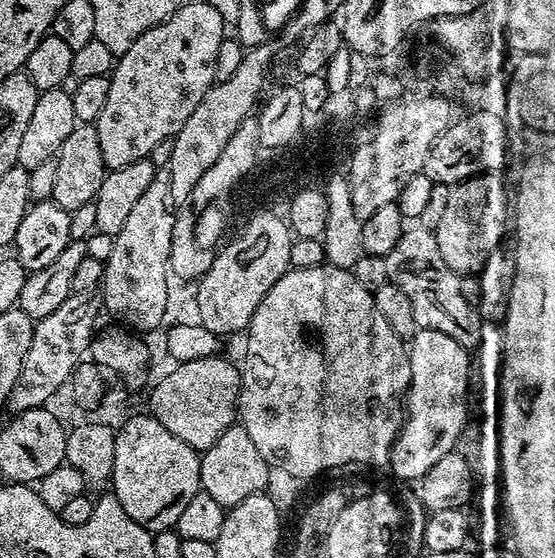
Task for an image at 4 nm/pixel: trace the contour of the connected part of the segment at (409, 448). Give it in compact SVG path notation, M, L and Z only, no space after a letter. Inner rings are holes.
M419 328L418 333L408 341L408 351L410 353L410 390L406 393L404 419L398 439L394 441L390 451L388 468L400 479L416 482L424 474L428 474L428 470L432 470L432 465L439 458L444 458L444 454L455 451L460 430L468 422L466 408L468 412L472 356L467 348L460 346L460 342L448 338L448 334L443 334L441 330L427 328Z

